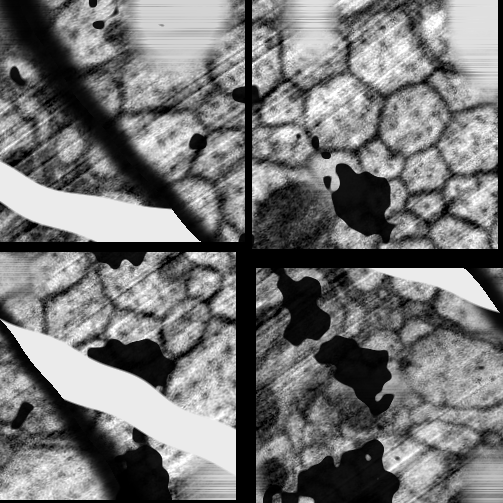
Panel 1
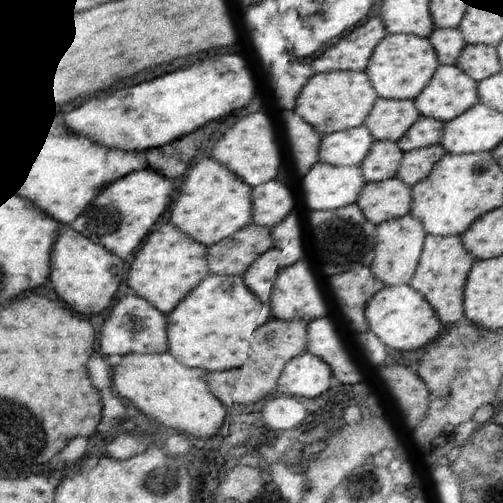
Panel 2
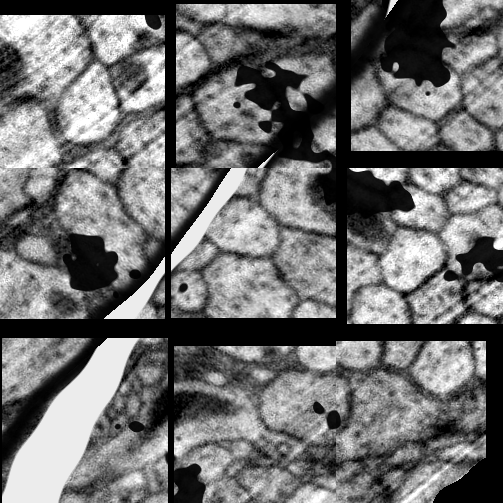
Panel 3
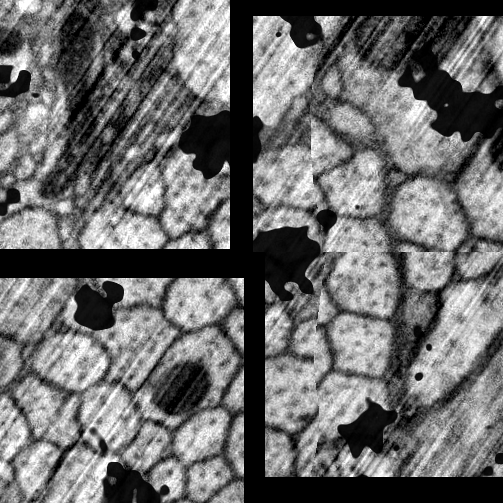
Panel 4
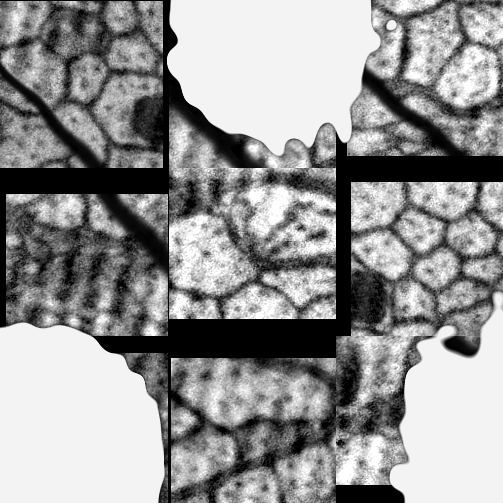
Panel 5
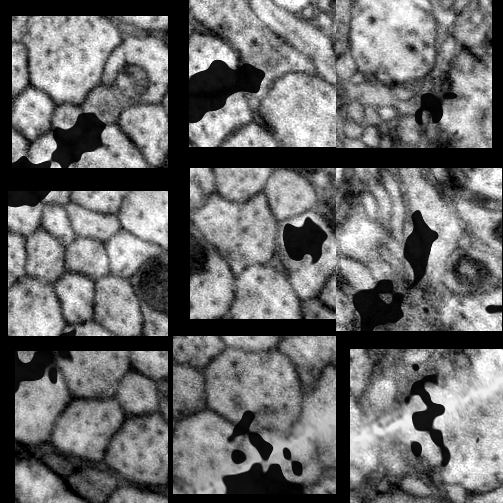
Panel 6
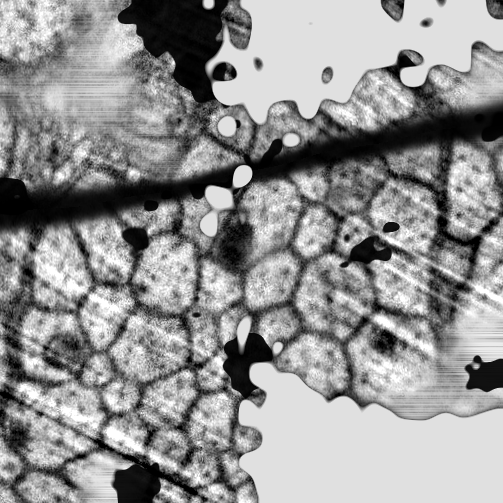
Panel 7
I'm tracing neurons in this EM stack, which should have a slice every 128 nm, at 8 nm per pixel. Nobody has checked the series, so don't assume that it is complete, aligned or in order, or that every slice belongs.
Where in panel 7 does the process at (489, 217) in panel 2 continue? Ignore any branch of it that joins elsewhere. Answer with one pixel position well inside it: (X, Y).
(106, 310)

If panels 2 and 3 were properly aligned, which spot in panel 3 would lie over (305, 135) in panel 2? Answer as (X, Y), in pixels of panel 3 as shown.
(381, 96)

